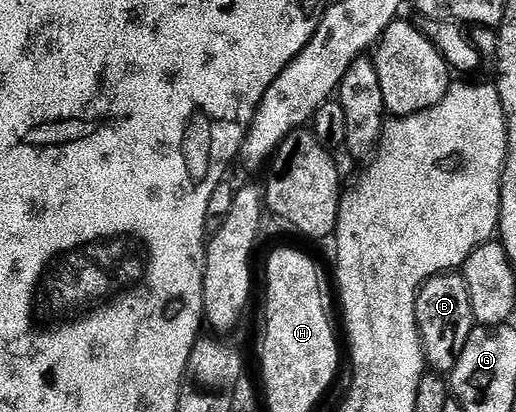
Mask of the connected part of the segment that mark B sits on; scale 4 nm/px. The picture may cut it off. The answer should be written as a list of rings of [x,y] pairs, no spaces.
[[[448,272],[429,279],[419,289],[415,315],[426,365],[436,374],[450,375],[461,356],[461,348],[465,348],[465,340],[469,340],[471,331],[477,325],[467,281],[463,279],[462,273]]]

